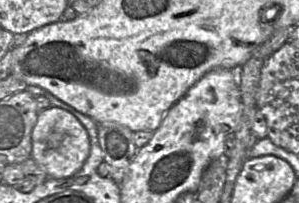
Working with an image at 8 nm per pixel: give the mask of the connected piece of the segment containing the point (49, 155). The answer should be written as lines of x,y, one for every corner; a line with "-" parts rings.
52,106
38,114
31,133
31,142
31,158
49,178
73,176
82,168
90,153
90,140
85,127
70,112

